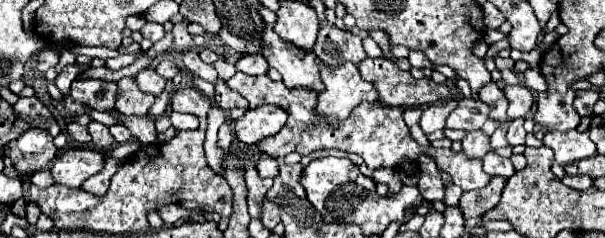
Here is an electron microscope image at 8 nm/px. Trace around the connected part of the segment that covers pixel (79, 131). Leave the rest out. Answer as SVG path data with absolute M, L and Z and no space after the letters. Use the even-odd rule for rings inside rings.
M69 123L69 125L67 125L67 133L69 133L77 143L81 143L81 145L91 143L91 135L89 135L87 127L83 127L83 125L79 125L79 123Z

